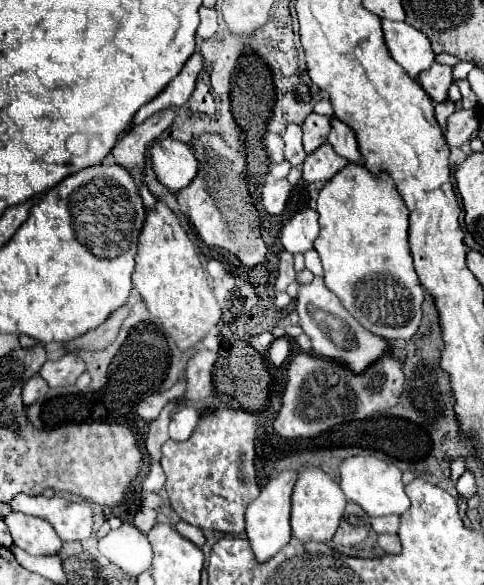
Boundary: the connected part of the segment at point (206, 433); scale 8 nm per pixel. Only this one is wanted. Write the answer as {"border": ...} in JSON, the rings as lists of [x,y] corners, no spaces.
{"border":[[[225,408],[225,410],[203,414],[189,440],[185,442],[167,440],[163,444],[161,466],[167,474],[165,488],[169,494],[169,502],[181,520],[191,522],[193,526],[201,526],[233,536],[245,532],[245,510],[249,502],[253,502],[261,492],[255,474],[255,434],[257,434],[257,414]]]}

